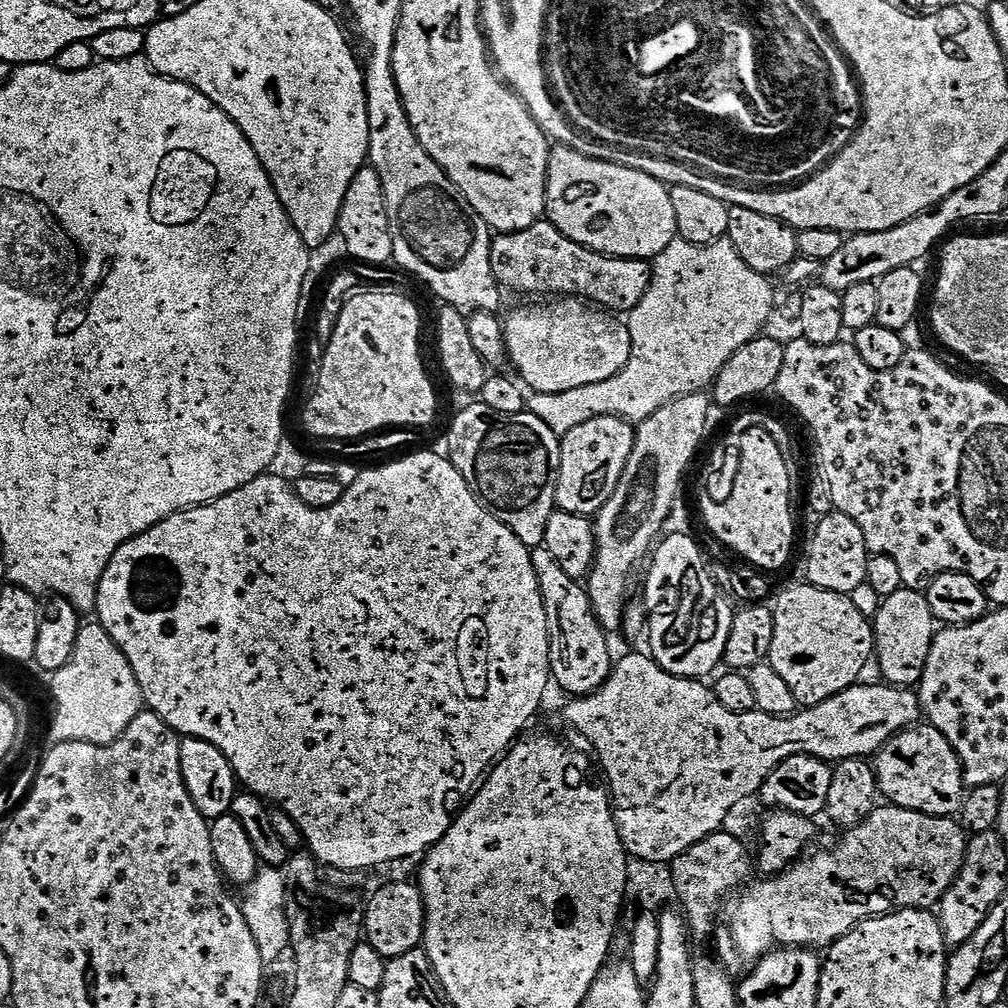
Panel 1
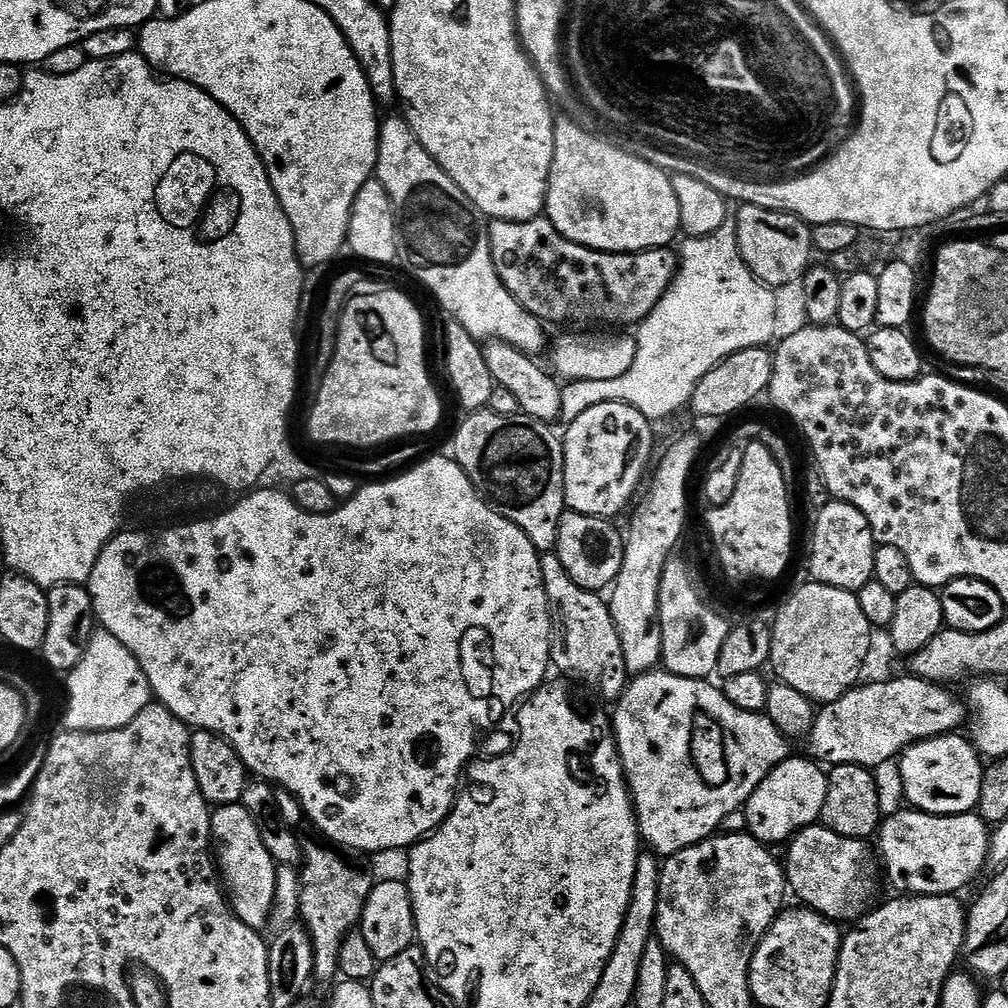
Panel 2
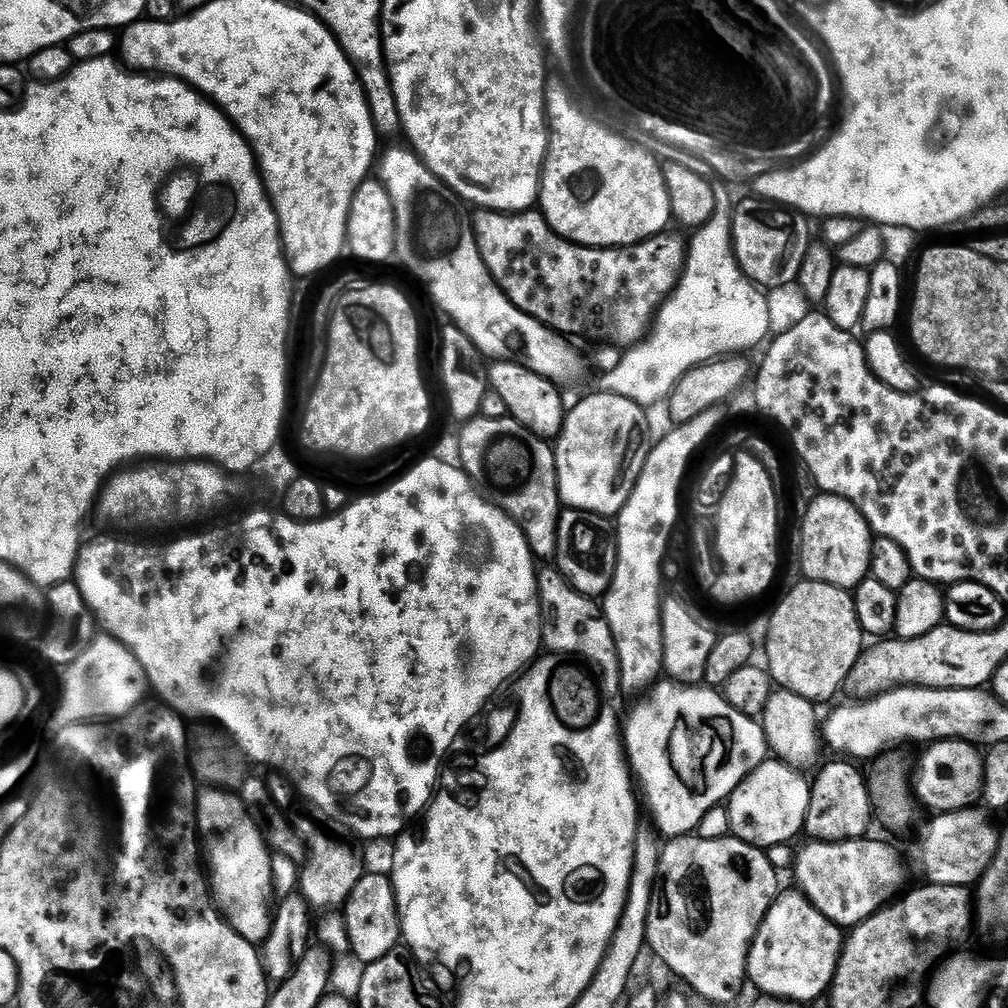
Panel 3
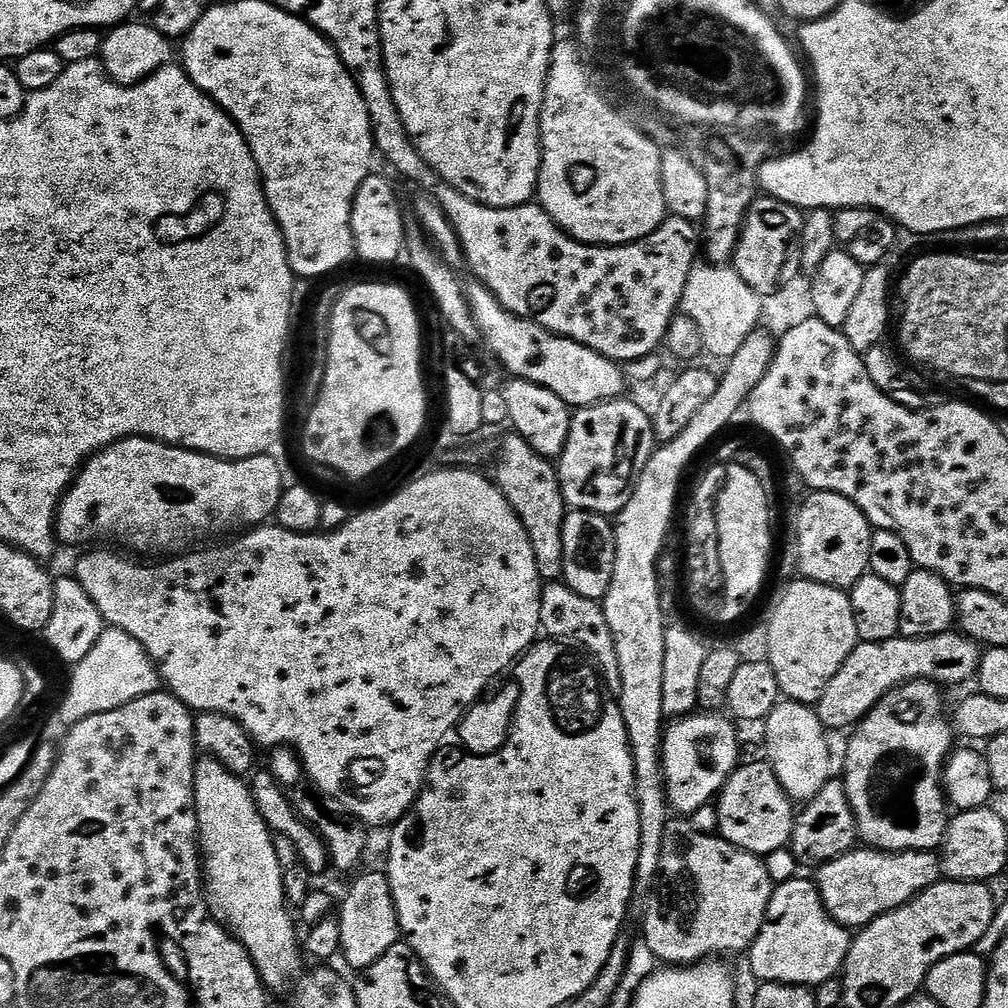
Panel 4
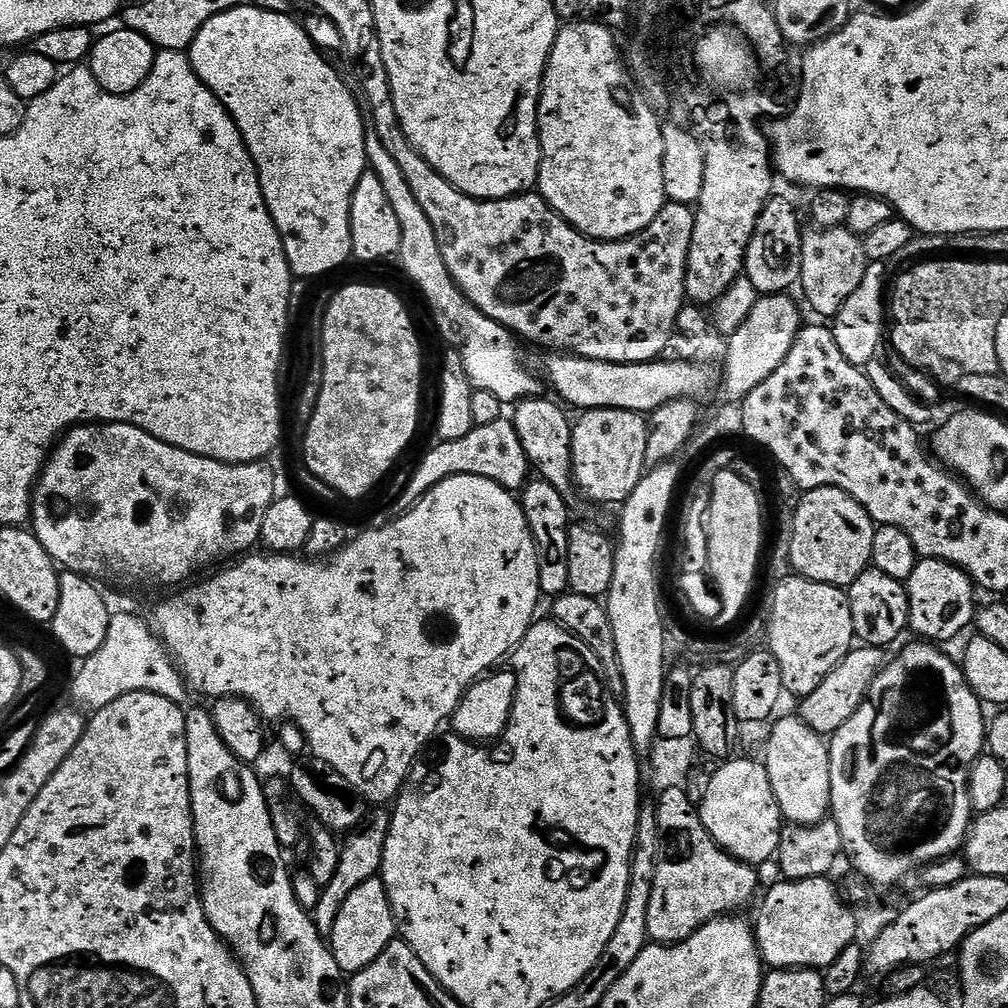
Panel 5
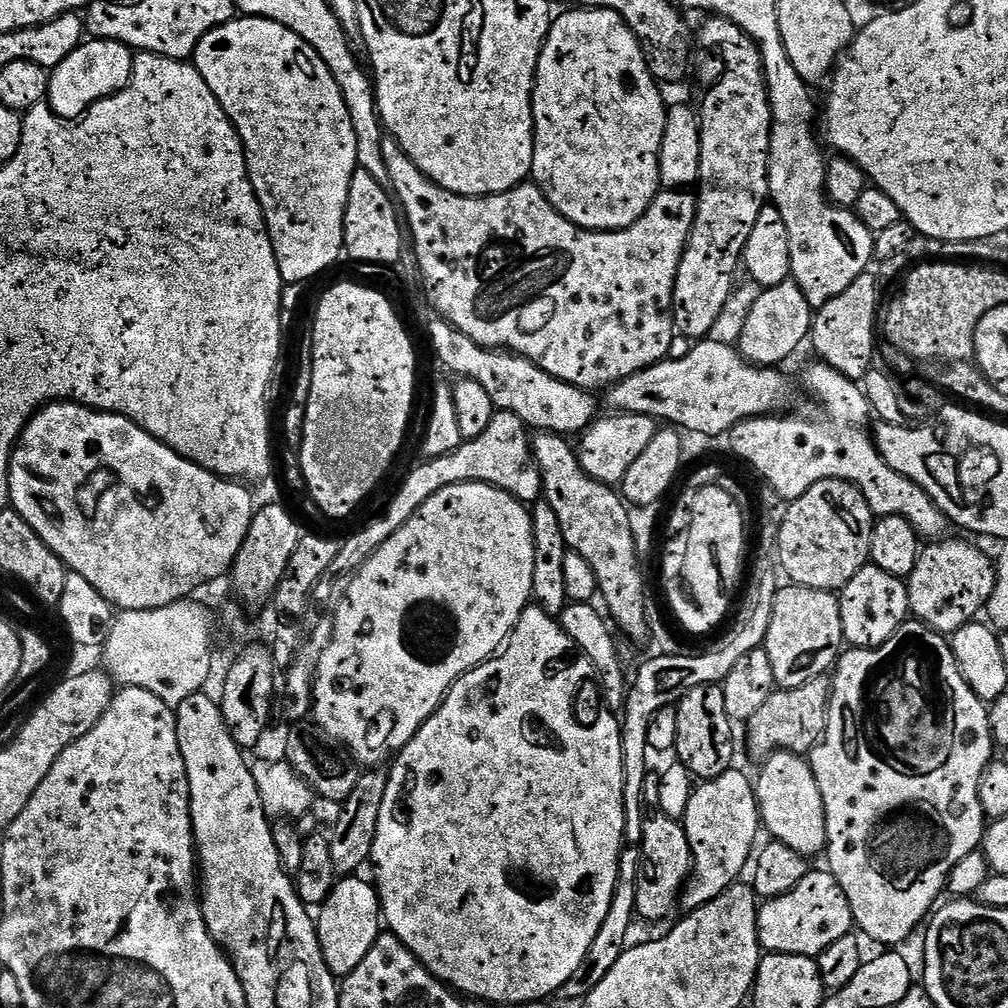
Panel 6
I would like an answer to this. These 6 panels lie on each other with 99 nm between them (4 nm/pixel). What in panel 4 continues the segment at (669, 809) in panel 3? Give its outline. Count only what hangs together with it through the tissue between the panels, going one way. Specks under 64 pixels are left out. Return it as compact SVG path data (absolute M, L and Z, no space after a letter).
M700 710L667 725L662 745L664 783L668 789L668 803L675 811L676 808L680 811L677 813L696 812L706 807L708 800L715 801L741 763L737 725L727 715L720 715L724 714Z

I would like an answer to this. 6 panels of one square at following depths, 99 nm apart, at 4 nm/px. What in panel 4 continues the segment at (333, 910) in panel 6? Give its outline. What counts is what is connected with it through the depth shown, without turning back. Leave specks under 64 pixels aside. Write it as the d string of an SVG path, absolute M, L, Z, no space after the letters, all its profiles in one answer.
M383 871L368 872L365 876L357 875L348 897L338 908L340 921L340 951L345 960L355 970L370 967L390 946L398 943L401 935L400 923L396 921L396 904L392 901L392 891L387 875Z

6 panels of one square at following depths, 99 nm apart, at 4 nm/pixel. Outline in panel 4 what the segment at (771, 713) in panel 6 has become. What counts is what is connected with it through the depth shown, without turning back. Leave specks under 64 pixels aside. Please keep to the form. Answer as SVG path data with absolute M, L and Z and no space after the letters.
M956 630L937 636L897 636L895 641L857 643L856 649L846 658L842 670L834 674L830 686L824 691L818 711L825 729L848 728L860 723L869 710L887 692L908 683L909 680L931 680L941 686L960 684L977 675L982 652L976 641Z

